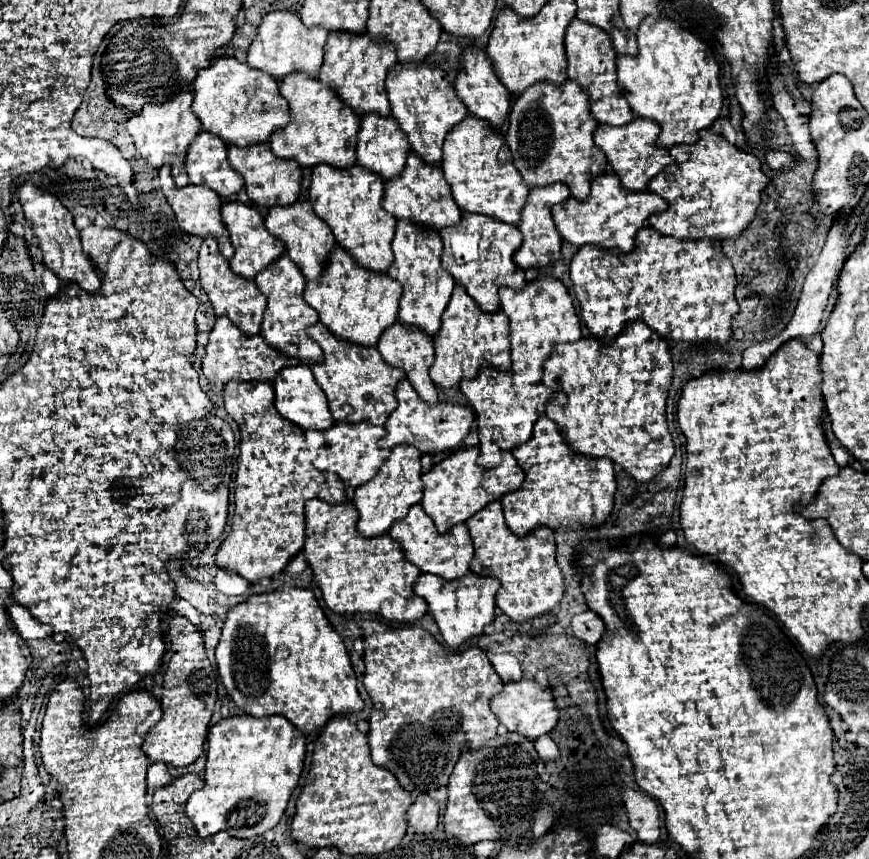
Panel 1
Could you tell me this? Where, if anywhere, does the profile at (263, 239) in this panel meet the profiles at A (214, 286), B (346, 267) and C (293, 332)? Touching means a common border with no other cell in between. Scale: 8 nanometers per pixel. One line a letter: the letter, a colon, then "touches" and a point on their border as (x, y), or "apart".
A: touches (238, 274)
B: apart
C: touches (268, 265)

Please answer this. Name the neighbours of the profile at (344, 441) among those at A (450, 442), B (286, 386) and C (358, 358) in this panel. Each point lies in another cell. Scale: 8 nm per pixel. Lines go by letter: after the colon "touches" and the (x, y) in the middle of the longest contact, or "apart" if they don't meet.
A: touches (380, 439)
B: touches (320, 430)
C: touches (360, 422)

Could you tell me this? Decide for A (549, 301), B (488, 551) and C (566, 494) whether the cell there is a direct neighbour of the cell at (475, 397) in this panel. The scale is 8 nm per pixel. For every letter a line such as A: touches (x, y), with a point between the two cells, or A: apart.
A: touches (512, 380)
B: apart
C: touches (530, 435)

